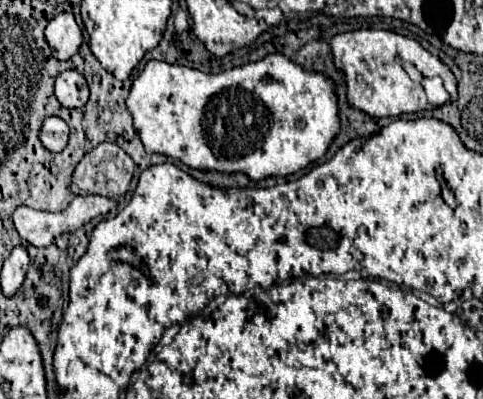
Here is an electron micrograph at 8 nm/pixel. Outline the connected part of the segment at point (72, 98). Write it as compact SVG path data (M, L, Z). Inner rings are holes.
M75 69L63 71L55 81L55 95L63 107L83 107L89 101L85 77Z

